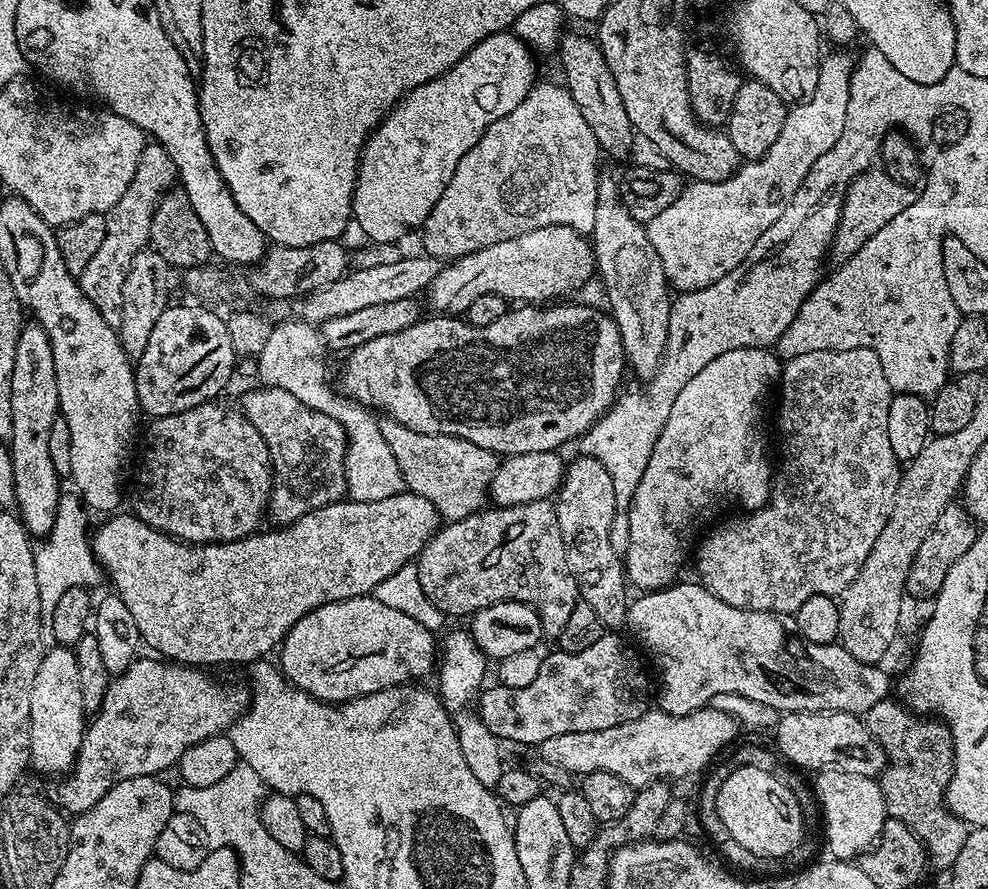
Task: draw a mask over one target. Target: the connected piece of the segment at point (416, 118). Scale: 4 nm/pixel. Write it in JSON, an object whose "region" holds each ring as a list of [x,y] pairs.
{"region":[[[511,30],[495,32],[492,36],[482,38],[482,42],[475,44],[450,70],[446,70],[438,78],[410,90],[401,100],[396,102],[396,105],[384,117],[384,121],[372,131],[371,136],[365,142],[364,148],[360,152],[360,165],[356,167],[356,188],[352,192],[352,215],[355,227],[357,224],[369,236],[369,241],[377,244],[395,244],[402,241],[403,236],[411,228],[419,229],[423,225],[434,206],[434,202],[438,202],[438,198],[442,198],[442,190],[446,190],[446,182],[450,182],[458,162],[462,162],[462,158],[476,145],[478,138],[482,138],[484,129],[489,128],[494,122],[498,122],[498,118],[506,118],[506,114],[510,114],[510,110],[514,110],[514,106],[518,106],[518,102],[522,102],[522,98],[526,98],[526,94],[532,89],[533,84],[537,83],[535,58],[537,59],[533,49],[524,41],[519,40],[515,32]]]}

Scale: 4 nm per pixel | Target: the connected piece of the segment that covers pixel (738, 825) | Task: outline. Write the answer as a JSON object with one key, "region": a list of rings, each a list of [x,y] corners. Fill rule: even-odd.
{"region":[[[749,764],[733,767],[732,773],[724,778],[718,790],[716,809],[725,833],[738,842],[742,850],[760,857],[761,861],[780,860],[788,856],[804,840],[804,812],[796,801],[796,796],[775,776],[775,771],[767,768],[755,768]]]}

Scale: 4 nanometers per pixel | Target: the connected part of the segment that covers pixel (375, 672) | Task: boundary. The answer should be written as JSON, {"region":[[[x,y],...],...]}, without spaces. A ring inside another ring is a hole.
{"region":[[[375,595],[355,596],[336,604],[315,608],[302,617],[288,631],[283,644],[279,645],[278,667],[288,683],[302,689],[307,696],[323,700],[326,704],[344,704],[347,700],[357,700],[360,696],[369,696],[378,690],[419,681],[419,676],[426,675],[431,668],[433,671],[438,660],[438,640],[432,636],[435,636],[433,629],[422,626],[422,622],[414,622],[414,618],[393,610],[391,606],[385,606],[383,602],[378,602]]]}

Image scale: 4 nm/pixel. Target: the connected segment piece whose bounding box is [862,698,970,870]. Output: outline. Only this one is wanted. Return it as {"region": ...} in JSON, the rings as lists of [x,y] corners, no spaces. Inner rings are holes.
{"region":[[[892,699],[874,702],[862,716],[884,751],[886,763],[878,777],[884,805],[891,819],[903,822],[920,839],[931,867],[951,869],[970,831],[969,825],[950,811],[944,798],[954,770],[952,735],[939,719],[925,718],[899,699]]]}

